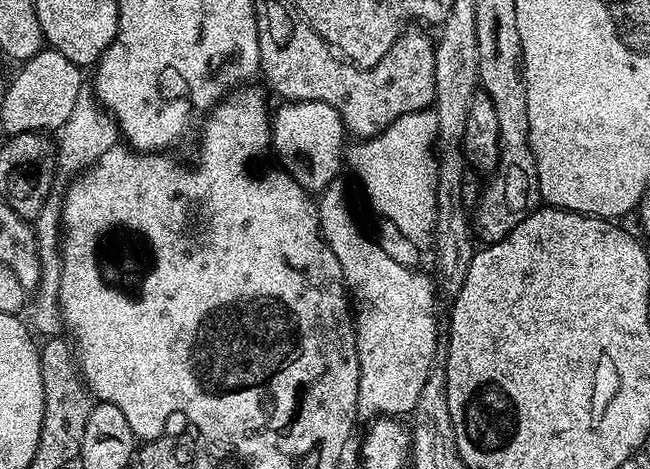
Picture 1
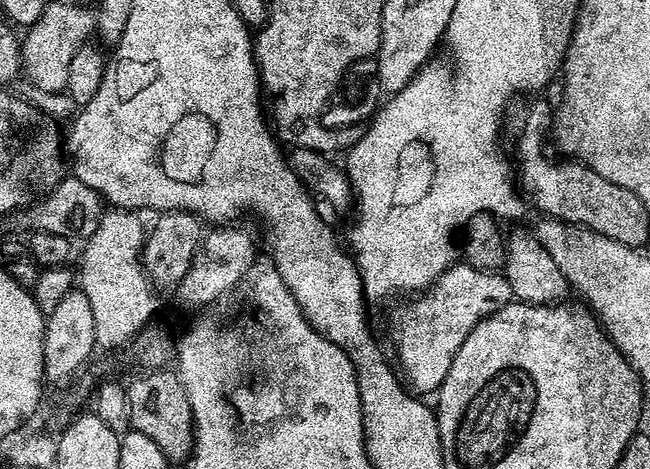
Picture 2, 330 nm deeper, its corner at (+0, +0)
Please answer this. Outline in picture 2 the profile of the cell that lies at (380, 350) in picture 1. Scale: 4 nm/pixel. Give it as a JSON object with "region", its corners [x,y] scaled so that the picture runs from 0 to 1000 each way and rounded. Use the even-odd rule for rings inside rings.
{"region":[[[703,559],[671,595],[665,612],[645,625],[635,648],[603,674],[603,725],[622,783],[620,808],[642,838],[669,838],[686,806],[695,759],[705,755],[711,729],[754,670],[789,646],[785,601],[768,578],[749,580],[712,559]]]}

